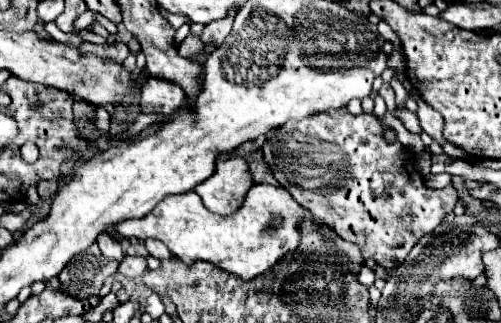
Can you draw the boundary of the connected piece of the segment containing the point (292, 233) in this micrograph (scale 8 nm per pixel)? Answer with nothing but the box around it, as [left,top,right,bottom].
[116,184,312,280]

